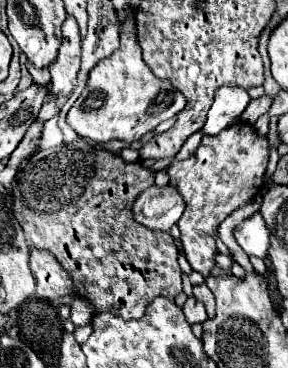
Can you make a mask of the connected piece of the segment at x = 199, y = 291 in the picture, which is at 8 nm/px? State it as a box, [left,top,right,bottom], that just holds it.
[193,283,215,317]

